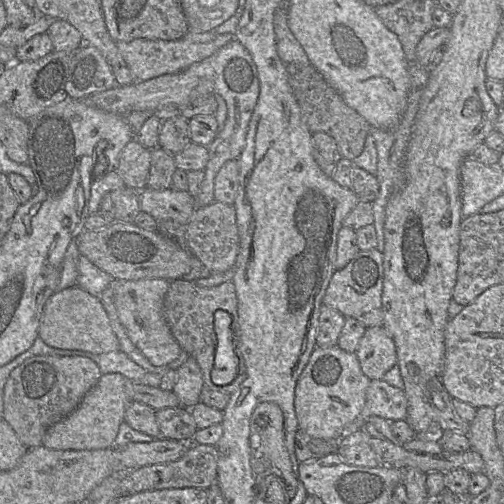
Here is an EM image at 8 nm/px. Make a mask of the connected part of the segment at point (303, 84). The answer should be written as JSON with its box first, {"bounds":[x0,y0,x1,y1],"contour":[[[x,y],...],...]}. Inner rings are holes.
{"bounds":[286,63,372,161],"contour":[[[290,63],[286,64],[286,69],[289,83],[301,109],[302,118],[310,132],[324,132],[333,137],[342,158],[352,161],[358,157],[372,129],[366,119],[346,105],[340,94],[312,64]]]}

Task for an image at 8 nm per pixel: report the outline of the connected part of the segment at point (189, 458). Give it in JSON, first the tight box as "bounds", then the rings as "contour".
{"bounds":[127,444,218,493],"contour":[[[191,444],[176,461],[144,466],[127,472],[132,483],[132,493],[172,488],[209,489],[217,483],[218,450],[216,446]]]}

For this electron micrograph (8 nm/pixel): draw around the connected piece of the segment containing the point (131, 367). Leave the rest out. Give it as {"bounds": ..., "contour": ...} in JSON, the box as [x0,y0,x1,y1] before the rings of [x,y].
{"bounds":[43,349,147,381],"contour":[[[59,349],[56,355],[43,355],[43,356],[81,356],[94,361],[102,375],[118,373],[132,381],[142,381],[147,371],[141,366],[133,362],[124,352],[118,350],[103,354],[93,354],[81,350],[65,350]]]}

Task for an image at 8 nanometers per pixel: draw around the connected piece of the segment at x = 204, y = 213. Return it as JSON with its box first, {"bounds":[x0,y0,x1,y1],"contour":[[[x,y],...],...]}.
{"bounds":[186,201,239,272],"contour":[[[214,201],[197,207],[187,225],[186,240],[194,256],[211,272],[234,271],[239,252],[239,234],[233,205]]]}

